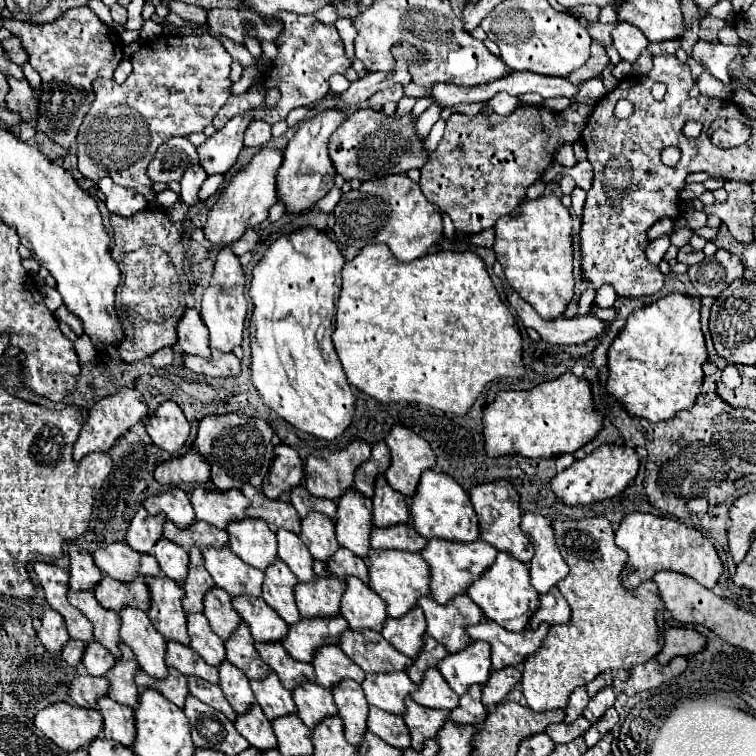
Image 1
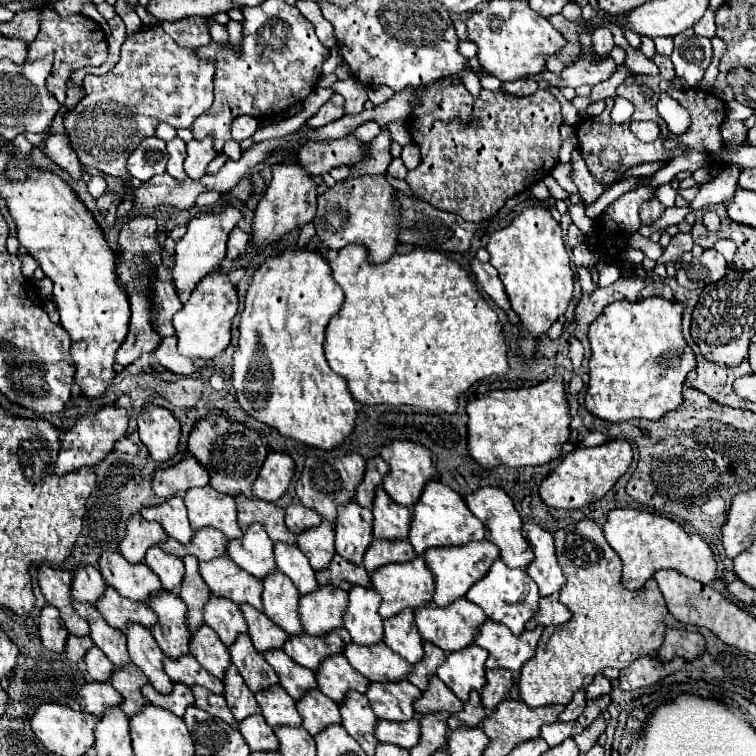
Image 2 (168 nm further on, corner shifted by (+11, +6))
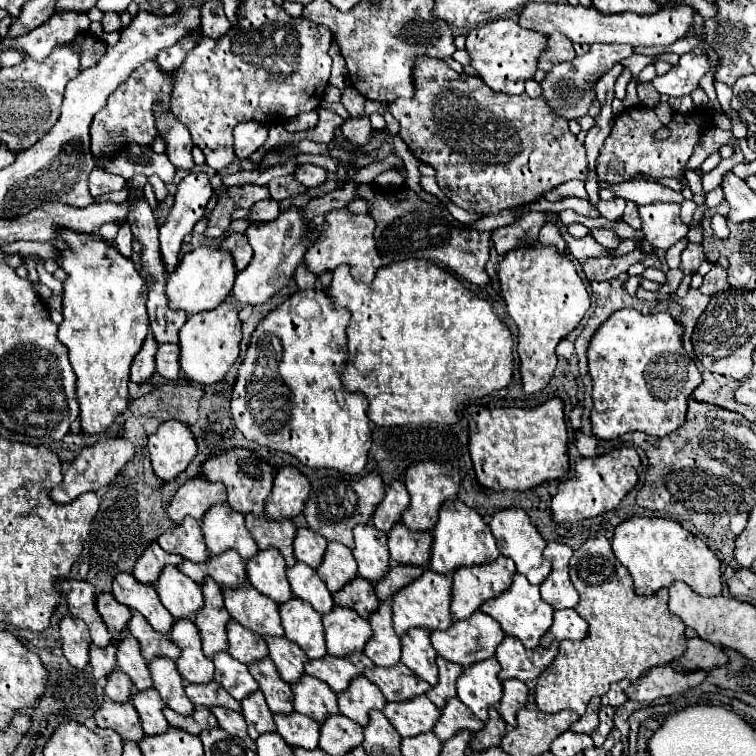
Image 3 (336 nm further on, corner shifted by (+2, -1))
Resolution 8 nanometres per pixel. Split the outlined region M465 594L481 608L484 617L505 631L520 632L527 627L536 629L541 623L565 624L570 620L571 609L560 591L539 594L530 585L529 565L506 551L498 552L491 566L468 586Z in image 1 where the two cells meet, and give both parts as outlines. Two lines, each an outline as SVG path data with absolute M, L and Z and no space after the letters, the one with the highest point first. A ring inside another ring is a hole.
M506 551L498 552L491 566L468 586L465 594L481 608L484 617L500 625L505 631L520 632L527 628L539 605L539 592L530 585L529 565Z
M553 590L539 594L538 599L538 609L533 612L527 627L536 629L541 623L548 625L568 623L571 609L568 602L560 595L560 591Z

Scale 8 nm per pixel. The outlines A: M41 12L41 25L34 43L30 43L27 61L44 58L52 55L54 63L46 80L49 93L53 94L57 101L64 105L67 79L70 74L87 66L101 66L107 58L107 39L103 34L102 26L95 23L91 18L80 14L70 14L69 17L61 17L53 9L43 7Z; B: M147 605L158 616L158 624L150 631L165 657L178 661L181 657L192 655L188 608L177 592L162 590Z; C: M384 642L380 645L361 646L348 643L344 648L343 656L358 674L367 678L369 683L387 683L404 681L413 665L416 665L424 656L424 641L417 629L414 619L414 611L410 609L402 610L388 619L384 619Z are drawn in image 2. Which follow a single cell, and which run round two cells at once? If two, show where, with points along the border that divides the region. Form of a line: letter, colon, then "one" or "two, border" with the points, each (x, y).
A: one
B: one
C: two, border (383, 642), (398, 654), (412, 665)

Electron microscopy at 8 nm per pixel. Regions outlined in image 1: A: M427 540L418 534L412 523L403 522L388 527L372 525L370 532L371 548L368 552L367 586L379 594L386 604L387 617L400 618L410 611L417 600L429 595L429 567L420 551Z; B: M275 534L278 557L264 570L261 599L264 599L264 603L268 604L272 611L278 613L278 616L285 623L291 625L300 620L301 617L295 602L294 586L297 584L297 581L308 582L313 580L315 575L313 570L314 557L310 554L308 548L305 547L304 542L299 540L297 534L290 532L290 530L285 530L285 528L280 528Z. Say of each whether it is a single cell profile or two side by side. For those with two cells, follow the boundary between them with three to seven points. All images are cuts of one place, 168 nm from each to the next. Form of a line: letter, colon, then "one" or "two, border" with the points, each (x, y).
A: two, border (371, 547), (402, 548), (418, 553)
B: two, border (278, 557), (286, 564), (297, 580)

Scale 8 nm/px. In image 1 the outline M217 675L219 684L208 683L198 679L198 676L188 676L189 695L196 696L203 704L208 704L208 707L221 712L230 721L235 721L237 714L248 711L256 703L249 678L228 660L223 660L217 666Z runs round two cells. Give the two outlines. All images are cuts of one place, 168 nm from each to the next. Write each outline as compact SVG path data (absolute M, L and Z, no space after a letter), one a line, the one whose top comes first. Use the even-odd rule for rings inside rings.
M223 660L223 663L217 666L217 675L222 692L237 714L248 711L248 708L256 703L249 678L234 664Z
M188 676L187 685L189 695L196 696L203 704L208 704L208 707L221 712L230 721L236 720L237 713L230 706L219 684L208 683L204 679L198 679L198 676Z

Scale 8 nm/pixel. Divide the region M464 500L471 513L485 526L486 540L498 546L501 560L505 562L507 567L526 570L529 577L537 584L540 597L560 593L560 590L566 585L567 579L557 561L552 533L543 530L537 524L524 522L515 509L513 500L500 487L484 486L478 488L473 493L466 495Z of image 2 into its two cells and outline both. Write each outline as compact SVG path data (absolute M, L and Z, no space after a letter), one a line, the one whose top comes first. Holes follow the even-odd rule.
M494 486L478 488L473 493L466 495L464 500L471 513L478 520L481 520L481 523L485 526L486 540L498 546L501 560L505 562L507 567L526 570L535 559L535 553L523 533L524 521L517 509L515 509L513 500L505 494L502 488Z
M524 522L523 533L535 553L535 559L526 572L537 584L540 597L560 593L567 579L557 561L554 535L531 522Z

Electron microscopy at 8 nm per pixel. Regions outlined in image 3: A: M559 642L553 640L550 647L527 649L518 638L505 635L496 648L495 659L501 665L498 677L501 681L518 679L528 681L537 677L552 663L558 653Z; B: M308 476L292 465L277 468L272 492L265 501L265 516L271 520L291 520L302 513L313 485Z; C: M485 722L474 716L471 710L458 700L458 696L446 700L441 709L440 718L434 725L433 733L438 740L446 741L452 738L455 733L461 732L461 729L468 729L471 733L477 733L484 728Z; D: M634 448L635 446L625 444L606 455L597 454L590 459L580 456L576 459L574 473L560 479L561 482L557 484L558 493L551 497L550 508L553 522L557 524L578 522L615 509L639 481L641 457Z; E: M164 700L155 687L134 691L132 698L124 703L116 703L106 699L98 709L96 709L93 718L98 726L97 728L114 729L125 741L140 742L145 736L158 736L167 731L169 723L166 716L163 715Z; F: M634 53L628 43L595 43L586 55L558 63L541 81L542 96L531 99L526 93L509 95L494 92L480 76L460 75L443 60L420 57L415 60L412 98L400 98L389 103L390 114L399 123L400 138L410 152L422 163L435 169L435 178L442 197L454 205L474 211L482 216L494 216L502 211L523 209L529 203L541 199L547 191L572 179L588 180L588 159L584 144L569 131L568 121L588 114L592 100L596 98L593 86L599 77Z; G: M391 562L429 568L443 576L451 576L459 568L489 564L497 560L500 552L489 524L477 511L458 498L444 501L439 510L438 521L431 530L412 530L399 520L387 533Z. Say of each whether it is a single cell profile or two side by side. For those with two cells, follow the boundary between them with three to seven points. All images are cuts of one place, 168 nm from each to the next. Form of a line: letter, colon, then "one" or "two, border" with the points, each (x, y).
A: one
B: one
C: one
D: one
E: two, border (131, 700), (139, 718), (145, 735)
F: two, border (540, 97), (555, 112), (568, 120)
G: two, border (431, 530), (430, 549), (429, 567)

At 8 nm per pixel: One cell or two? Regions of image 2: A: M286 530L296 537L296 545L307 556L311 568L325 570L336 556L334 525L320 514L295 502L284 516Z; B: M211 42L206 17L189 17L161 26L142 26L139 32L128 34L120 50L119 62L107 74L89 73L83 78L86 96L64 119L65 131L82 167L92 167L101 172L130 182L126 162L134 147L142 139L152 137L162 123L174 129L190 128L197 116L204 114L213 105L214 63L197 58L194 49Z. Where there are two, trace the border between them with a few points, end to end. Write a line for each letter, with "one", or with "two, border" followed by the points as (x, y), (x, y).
A: two, border (323, 521), (315, 528), (310, 528), (296, 537)
B: two, border (161, 26), (179, 45), (193, 49)

